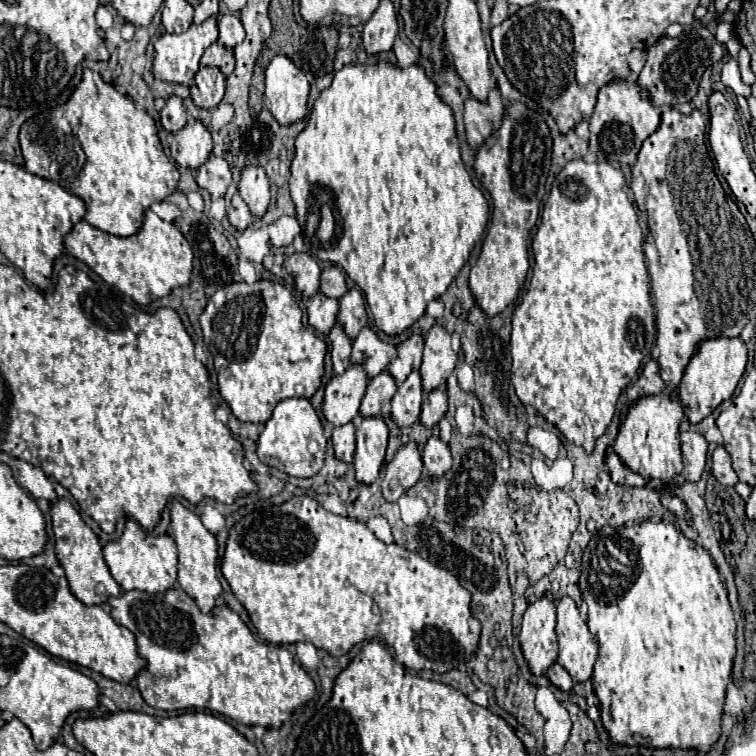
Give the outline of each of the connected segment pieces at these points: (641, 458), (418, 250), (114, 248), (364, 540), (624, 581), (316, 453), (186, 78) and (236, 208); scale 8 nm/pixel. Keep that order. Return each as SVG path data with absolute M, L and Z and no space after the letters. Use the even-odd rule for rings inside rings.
M668 394L660 396L646 396L640 398L636 404L630 406L620 432L614 442L614 452L618 458L636 474L644 476L646 480L656 480L658 492L660 492L660 502L666 510L670 510L674 516L684 518L690 522L690 512L686 508L686 502L674 494L674 478L680 476L682 472L682 456L680 456L680 440L678 440L678 426L682 420L684 412L678 400L670 400Z
M380 62L374 66L368 66L368 64L344 66L340 72L336 72L332 86L326 88L318 96L310 112L306 128L296 138L296 156L292 160L290 172L292 172L290 192L296 204L296 218L302 228L302 236L304 236L304 244L308 252L316 256L318 260L328 260L346 270L346 274L362 288L376 326L388 336L396 336L408 330L426 312L426 306L448 290L448 286L452 284L460 268L468 262L472 248L480 242L484 228L488 224L488 210L490 210L488 202L482 196L482 192L472 184L460 158L460 146L458 146L456 128L454 128L454 114L450 106L446 106L438 98L434 82L426 76L426 72L420 66L410 66L406 70L400 70L392 66L390 62Z
M152 210L144 212L144 224L140 226L140 232L136 232L136 236L112 236L80 220L80 224L76 224L76 228L72 228L68 236L64 236L64 246L68 254L82 260L104 282L118 288L124 296L142 306L170 294L172 288L186 286L192 274L194 256L190 244L172 222L158 218Z
M292 496L288 502L280 506L268 506L264 510L254 510L246 516L242 516L230 530L228 530L228 540L226 540L226 550L222 556L222 566L220 572L224 574L226 582L230 584L234 596L240 600L240 604L246 608L250 614L250 620L256 628L256 634L270 642L270 644L296 644L296 642L312 642L316 648L324 648L332 656L346 654L354 644L360 644L364 640L384 640L396 654L396 658L406 664L412 670L432 670L432 672L448 672L456 668L460 662L470 660L470 656L476 650L478 638L480 638L480 622L472 616L470 612L470 592L458 584L458 580L418 556L416 552L408 552L406 548L398 544L384 544L380 542L364 522L358 522L348 516L336 516L328 510L324 510L314 498L310 496Z
M646 520L636 524L624 532L612 532L612 528L602 528L594 534L590 544L582 556L582 574L580 574L580 592L584 602L588 604L588 628L590 634L598 642L598 660L594 664L592 686L600 702L600 716L602 724L614 744L628 744L628 746L650 746L650 748L694 748L700 754L712 750L716 740L720 738L720 722L722 722L722 706L726 696L726 686L730 682L732 664L736 656L736 622L734 614L730 612L726 588L718 576L718 570L710 558L710 554L700 548L696 542L684 538L680 530L670 522L652 522Z
M286 398L274 408L258 438L256 454L262 464L278 468L288 476L310 478L318 474L326 458L326 436L322 422L308 398Z
M208 18L200 26L190 26L182 34L164 34L154 44L154 62L152 62L152 74L156 80L162 82L174 82L174 84L186 84L190 86L194 80L194 74L198 72L198 62L204 54L204 50L214 44L218 38L218 22L214 18Z
M238 194L232 198L232 204L228 208L228 218L230 218L230 224L236 230L246 230L254 222L254 216L252 216L250 208L246 206L246 202Z

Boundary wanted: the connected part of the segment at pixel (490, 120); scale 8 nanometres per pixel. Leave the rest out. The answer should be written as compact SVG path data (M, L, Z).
M494 88L486 102L478 102L474 98L466 100L464 110L464 126L466 126L466 140L472 150L480 148L496 128L500 128L500 120L504 118L504 106L500 100L498 88Z

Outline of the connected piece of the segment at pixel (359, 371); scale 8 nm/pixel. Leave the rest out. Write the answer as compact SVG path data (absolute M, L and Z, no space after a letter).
M360 364L350 366L342 376L334 376L326 384L322 414L332 426L342 426L358 416L366 390L366 372Z

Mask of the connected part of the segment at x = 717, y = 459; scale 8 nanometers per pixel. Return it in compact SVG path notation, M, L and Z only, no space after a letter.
M718 446L712 454L712 474L724 486L734 486L738 482L738 476L732 468L732 460L724 450L724 446Z

